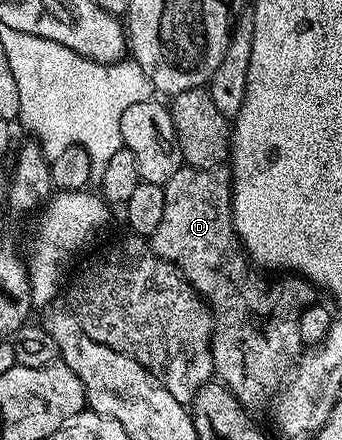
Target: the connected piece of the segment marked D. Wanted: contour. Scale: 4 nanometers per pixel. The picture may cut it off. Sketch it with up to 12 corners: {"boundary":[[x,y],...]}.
{"boundary":[[229,168],[178,169],[148,244],[209,307],[217,380],[244,407],[303,352],[306,277],[267,275]]}

